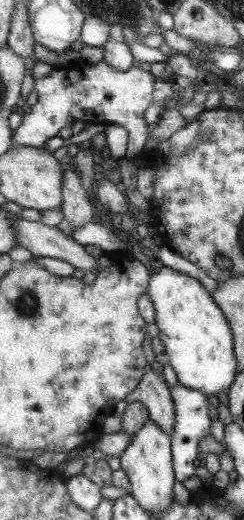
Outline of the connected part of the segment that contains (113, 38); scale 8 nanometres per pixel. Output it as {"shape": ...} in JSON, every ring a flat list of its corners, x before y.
{"shape":[[120,24,110,27,110,39,102,46,104,48,103,61,115,70,127,72,134,65,135,61,130,51,130,46,126,43,128,33]]}

